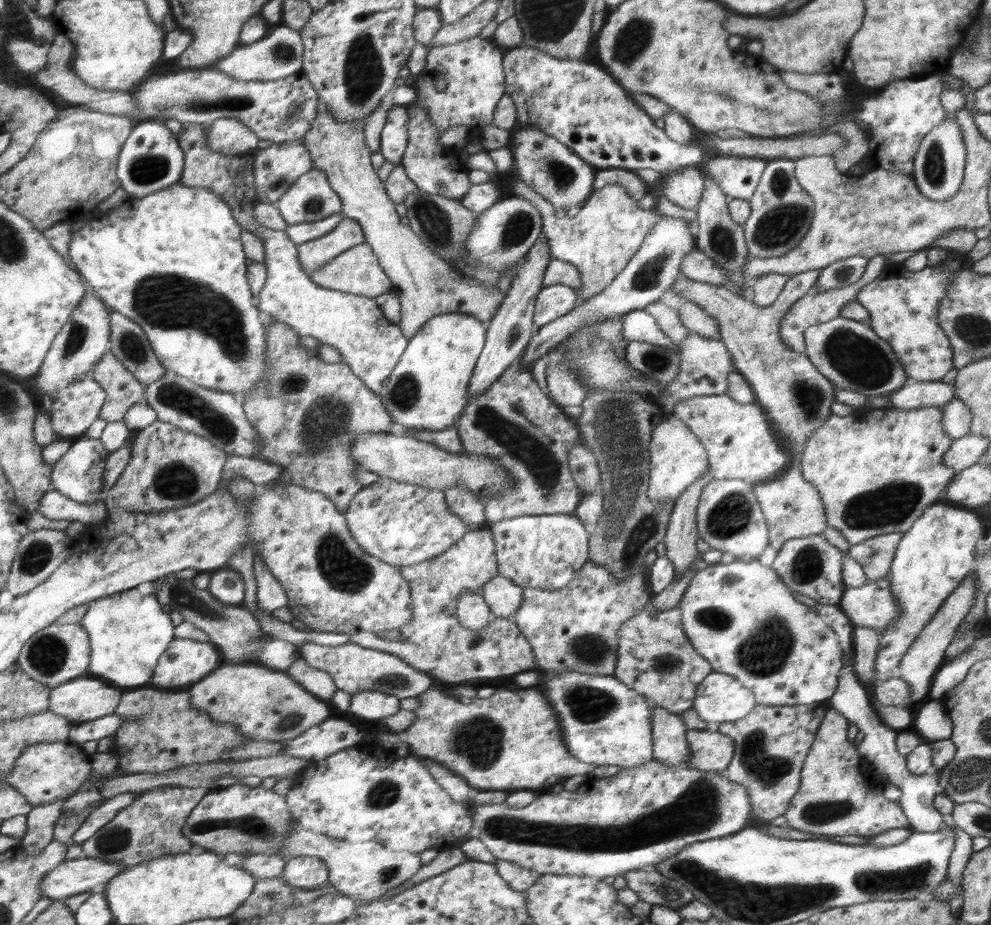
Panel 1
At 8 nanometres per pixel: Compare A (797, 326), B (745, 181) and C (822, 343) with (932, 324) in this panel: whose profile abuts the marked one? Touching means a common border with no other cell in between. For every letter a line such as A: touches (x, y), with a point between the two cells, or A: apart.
A: touches (869, 283)
B: apart
C: touches (891, 349)

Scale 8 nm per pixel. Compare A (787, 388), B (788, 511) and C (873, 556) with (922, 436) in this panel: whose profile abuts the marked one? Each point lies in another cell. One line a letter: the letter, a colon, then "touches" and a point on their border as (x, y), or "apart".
A: touches (807, 439)
B: touches (816, 490)
C: touches (876, 535)

